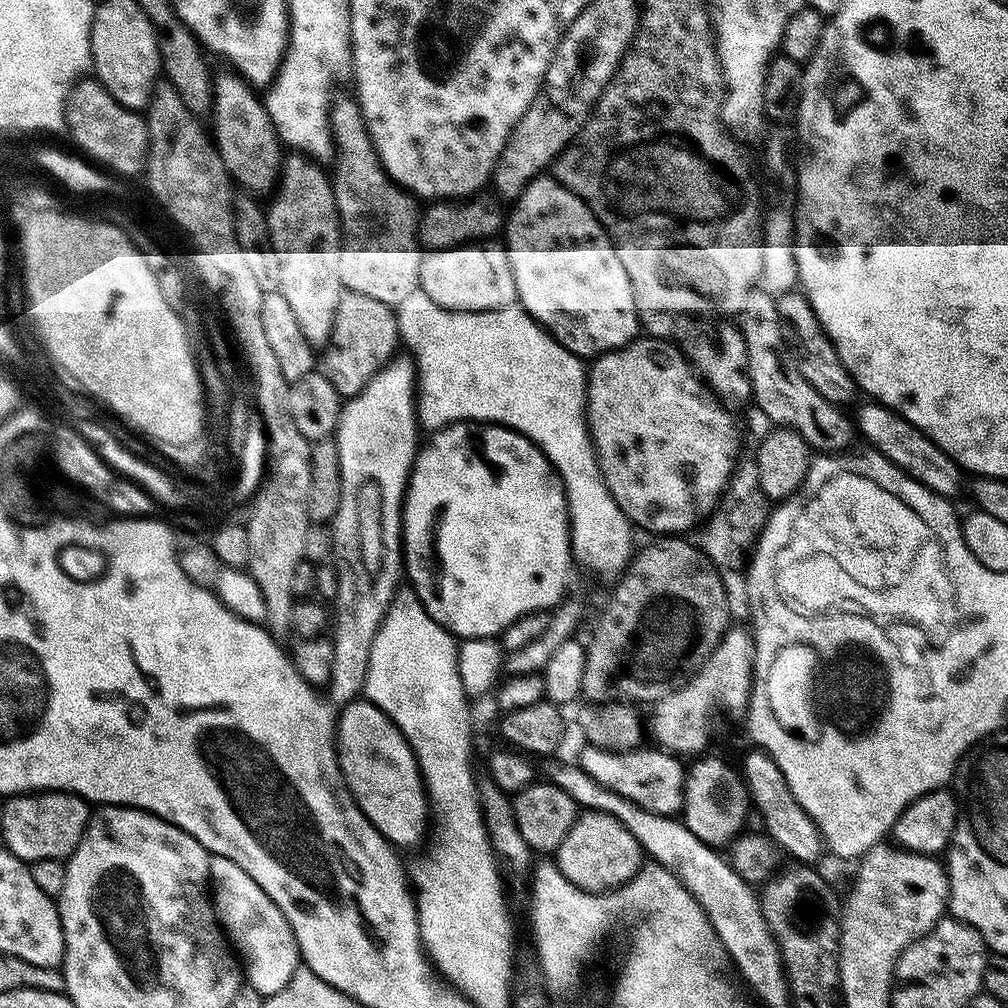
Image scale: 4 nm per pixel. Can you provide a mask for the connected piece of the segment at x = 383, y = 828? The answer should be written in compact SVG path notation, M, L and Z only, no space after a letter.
M357 698L343 705L336 726L336 751L340 757L340 772L348 791L360 809L393 846L416 844L426 832L430 805L420 779L416 755L396 729L395 722L367 698Z

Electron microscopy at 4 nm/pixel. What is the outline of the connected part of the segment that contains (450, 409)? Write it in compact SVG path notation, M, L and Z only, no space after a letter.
M417 290L409 294L405 300L395 305L396 321L403 347L410 353L416 366L416 414L421 429L439 430L447 425L457 422L487 422L490 424L503 424L506 428L512 428L521 432L527 440L537 444L544 452L544 457L560 475L560 481L564 483L564 495L568 497L568 523L570 525L570 552L580 563L580 568L587 570L592 564L592 463L596 460L596 451L592 445L592 436L588 433L588 373L586 364L579 356L575 356L570 350L566 350L545 329L537 324L536 319L530 313L519 306L511 308L499 308L489 312L455 312L438 306L438 302L430 299L425 292Z

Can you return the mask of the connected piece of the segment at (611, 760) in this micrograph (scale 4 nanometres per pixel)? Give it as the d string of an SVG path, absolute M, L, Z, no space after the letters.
M584 746L578 764L602 786L616 791L623 798L636 803L638 807L664 816L672 816L684 807L686 768L685 765L679 764L681 761L673 753L652 748L641 746L630 752L607 752L601 748Z

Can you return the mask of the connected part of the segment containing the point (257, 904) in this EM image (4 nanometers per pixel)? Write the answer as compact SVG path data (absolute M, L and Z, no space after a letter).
M247 886L248 888L216 888L211 889L212 907L216 909L216 918L220 921L221 928L226 930L226 935L234 945L239 959L242 961L243 975L247 983L258 990L258 994L264 997L270 994L278 994L290 982L297 968L301 967L302 961L299 952L296 951L296 935L292 933L290 922L282 914L280 907L276 905L261 888Z

